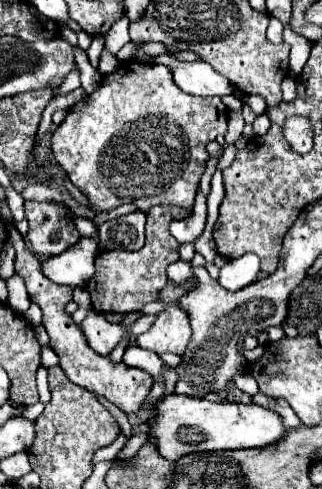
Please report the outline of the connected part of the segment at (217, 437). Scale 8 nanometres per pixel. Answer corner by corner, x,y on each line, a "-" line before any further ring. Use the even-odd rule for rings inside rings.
180,394
164,396
156,414
150,420
154,442
160,454
168,460
178,460
182,454
196,450
238,450
238,448
264,448
282,440
286,434
284,422
276,412
260,408
258,404
236,404
236,402
210,402

